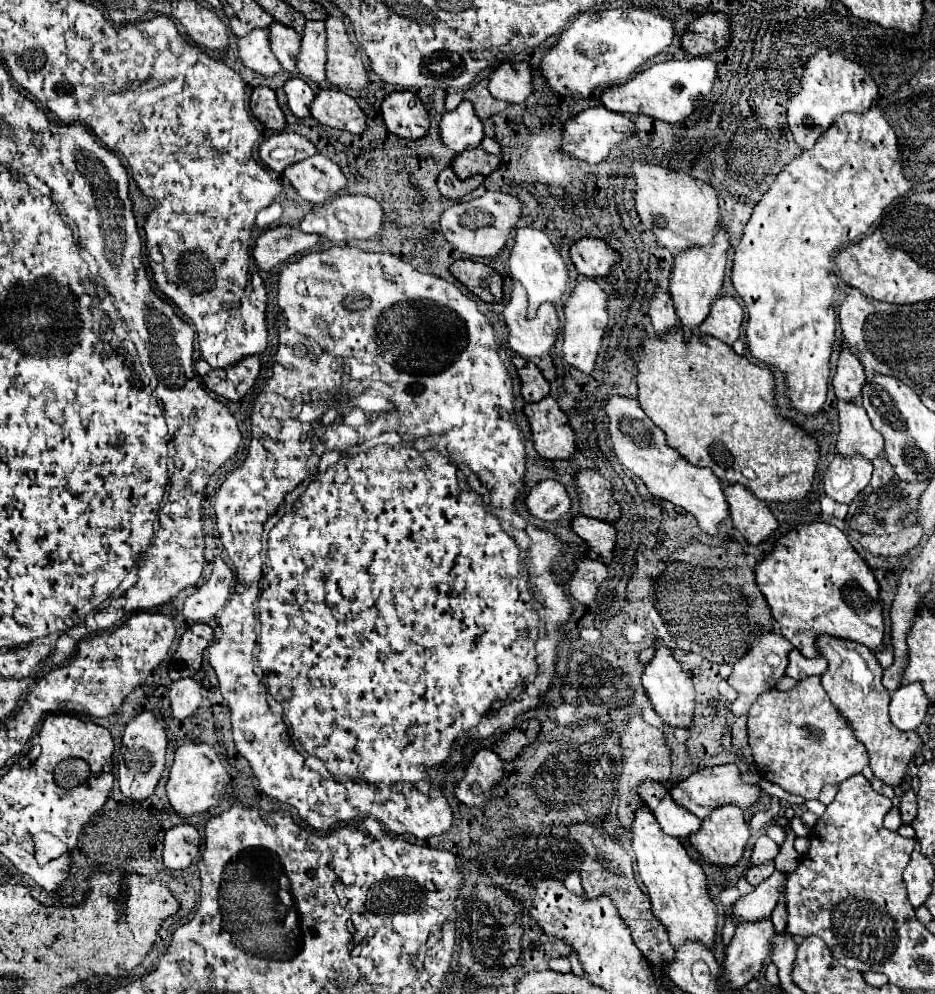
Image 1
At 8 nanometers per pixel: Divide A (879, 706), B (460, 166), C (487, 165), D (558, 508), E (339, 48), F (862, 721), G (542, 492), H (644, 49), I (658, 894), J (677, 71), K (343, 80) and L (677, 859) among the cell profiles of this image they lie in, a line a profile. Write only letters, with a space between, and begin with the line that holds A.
A F
B C
D G
E K
H
I L
J

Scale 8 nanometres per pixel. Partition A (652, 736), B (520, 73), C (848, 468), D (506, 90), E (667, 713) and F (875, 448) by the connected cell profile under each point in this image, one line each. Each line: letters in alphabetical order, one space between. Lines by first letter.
A
B D
C
E
F

